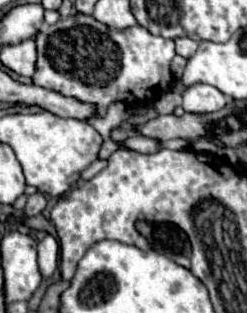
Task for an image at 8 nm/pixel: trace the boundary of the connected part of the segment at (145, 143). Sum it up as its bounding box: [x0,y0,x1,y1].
[124,135,160,153]

